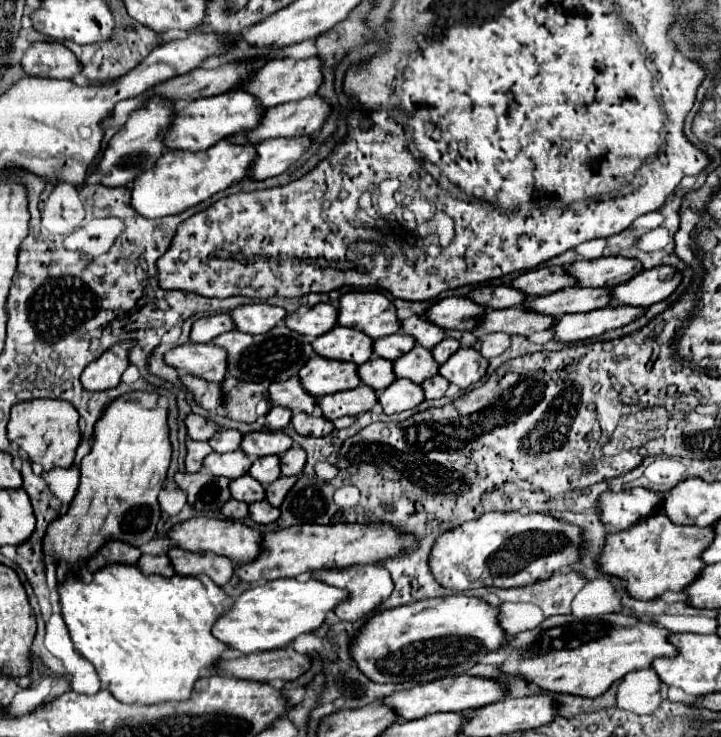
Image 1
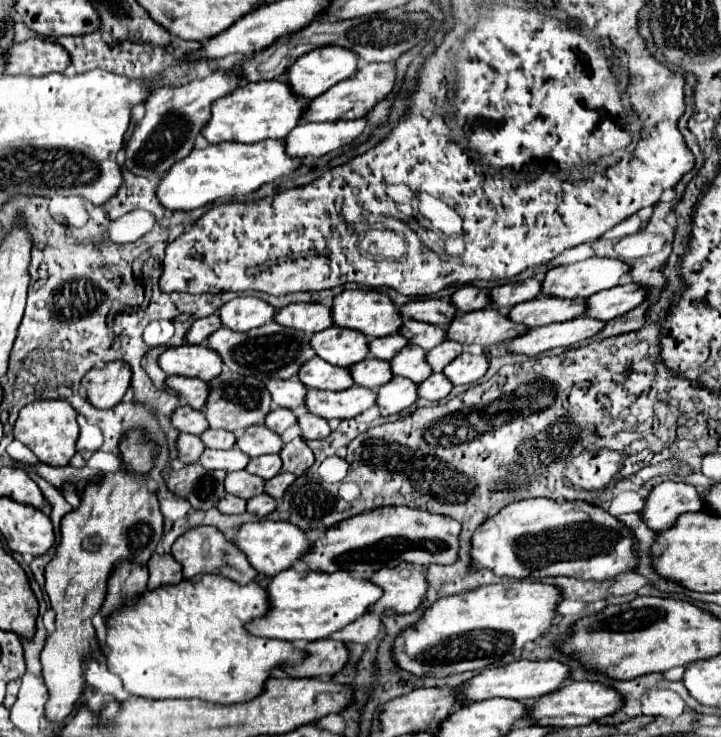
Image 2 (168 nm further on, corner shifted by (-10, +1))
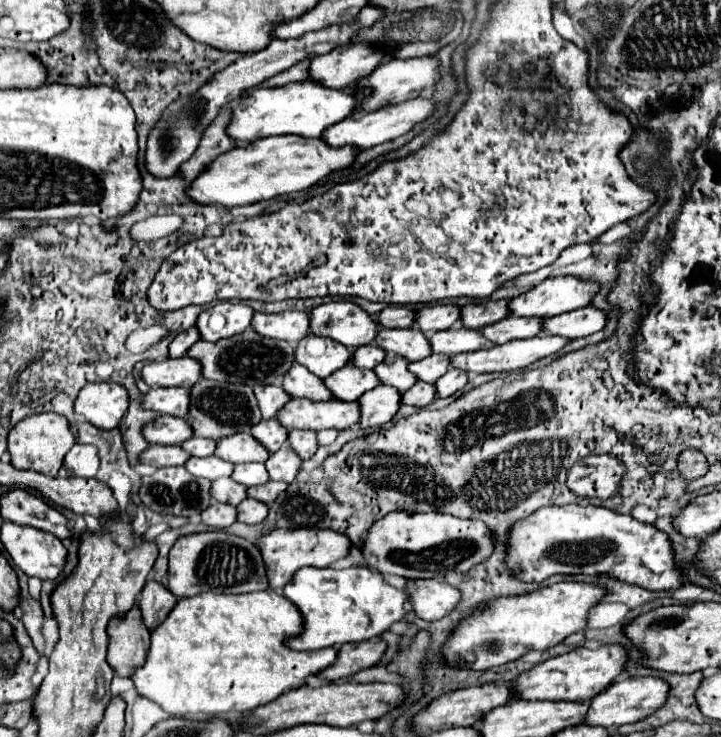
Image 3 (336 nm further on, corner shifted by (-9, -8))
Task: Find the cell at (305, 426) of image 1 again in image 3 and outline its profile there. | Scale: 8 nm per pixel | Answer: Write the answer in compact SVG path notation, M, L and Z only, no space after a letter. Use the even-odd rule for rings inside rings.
M291 430L289 432L289 444L291 448L299 454L301 460L307 460L315 454L317 450L317 434L315 432L309 432L309 430Z

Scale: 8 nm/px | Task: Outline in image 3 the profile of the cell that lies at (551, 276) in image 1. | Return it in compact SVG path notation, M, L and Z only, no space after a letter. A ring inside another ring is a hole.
M497 300L497 302L479 302L479 304L467 304L461 308L461 326L463 328L481 328L481 326L489 326L493 322L503 320L505 316L509 316L507 312L507 300Z

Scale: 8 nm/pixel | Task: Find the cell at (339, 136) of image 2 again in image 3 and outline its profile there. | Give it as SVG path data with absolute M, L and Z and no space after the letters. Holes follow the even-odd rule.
M413 98L413 100L407 100L407 102L401 102L401 104L389 104L389 106L383 106L379 110L373 110L373 112L367 112L363 116L353 116L353 118L345 118L345 122L339 122L337 126L331 126L329 130L323 132L321 138L325 138L331 146L343 146L343 144L355 144L357 148L365 150L365 148L371 148L371 146L377 146L381 142L389 142L397 136L403 136L407 132L411 132L419 122L427 120L433 112L435 112L437 104L431 100L431 98Z

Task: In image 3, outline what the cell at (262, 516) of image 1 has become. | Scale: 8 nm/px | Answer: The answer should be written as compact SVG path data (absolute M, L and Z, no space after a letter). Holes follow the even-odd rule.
M245 498L239 506L237 506L237 520L243 524L259 524L267 518L267 504Z

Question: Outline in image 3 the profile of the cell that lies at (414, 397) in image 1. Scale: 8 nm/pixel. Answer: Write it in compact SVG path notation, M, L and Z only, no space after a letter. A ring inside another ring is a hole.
M375 386L373 390L365 392L359 400L361 408L361 428L377 428L387 422L397 414L401 406L401 392L393 390L391 386Z

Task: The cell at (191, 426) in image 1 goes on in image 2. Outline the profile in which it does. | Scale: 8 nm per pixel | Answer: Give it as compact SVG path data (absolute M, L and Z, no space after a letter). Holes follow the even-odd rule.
M184 405L184 407L176 409L174 415L172 415L172 423L182 433L192 433L192 435L202 435L210 427L204 413L192 409L190 405Z

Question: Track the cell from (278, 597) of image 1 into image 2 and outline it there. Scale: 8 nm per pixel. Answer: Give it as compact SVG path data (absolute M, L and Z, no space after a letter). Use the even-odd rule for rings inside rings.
M286 569L274 575L266 587L268 611L246 625L256 637L282 641L318 641L362 617L382 597L382 589L366 579L352 579L346 571L314 573Z

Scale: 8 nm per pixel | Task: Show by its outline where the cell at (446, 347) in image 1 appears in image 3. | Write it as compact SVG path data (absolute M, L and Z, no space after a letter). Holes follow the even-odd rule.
M431 354L419 362L409 364L409 370L417 376L417 380L435 384L449 370L449 356L447 354Z

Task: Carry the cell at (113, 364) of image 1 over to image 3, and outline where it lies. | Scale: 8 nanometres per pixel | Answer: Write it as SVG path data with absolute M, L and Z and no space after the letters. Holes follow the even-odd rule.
M93 382L75 400L75 412L101 430L119 426L129 406L129 394L115 382Z

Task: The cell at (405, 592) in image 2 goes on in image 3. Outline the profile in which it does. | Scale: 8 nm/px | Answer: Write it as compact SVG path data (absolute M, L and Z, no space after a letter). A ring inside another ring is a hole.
M417 580L417 590L409 590L409 602L419 618L439 620L455 610L461 600L459 588L439 580Z

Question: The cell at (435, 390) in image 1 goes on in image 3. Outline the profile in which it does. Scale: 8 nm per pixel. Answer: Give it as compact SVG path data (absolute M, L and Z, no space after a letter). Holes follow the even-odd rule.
M415 382L403 396L401 402L415 406L415 408L425 408L435 400L435 386L427 382Z

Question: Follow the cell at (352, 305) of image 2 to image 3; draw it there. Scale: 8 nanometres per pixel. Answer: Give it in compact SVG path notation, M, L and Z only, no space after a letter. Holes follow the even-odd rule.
M327 302L327 304L319 304L311 310L311 324L309 324L311 334L315 336L325 336L331 338L335 342L341 342L343 346L347 346L349 350L355 350L357 346L369 344L373 342L373 334L377 332L377 322L373 316L369 316L367 312L363 312L359 306L351 304L351 302Z

